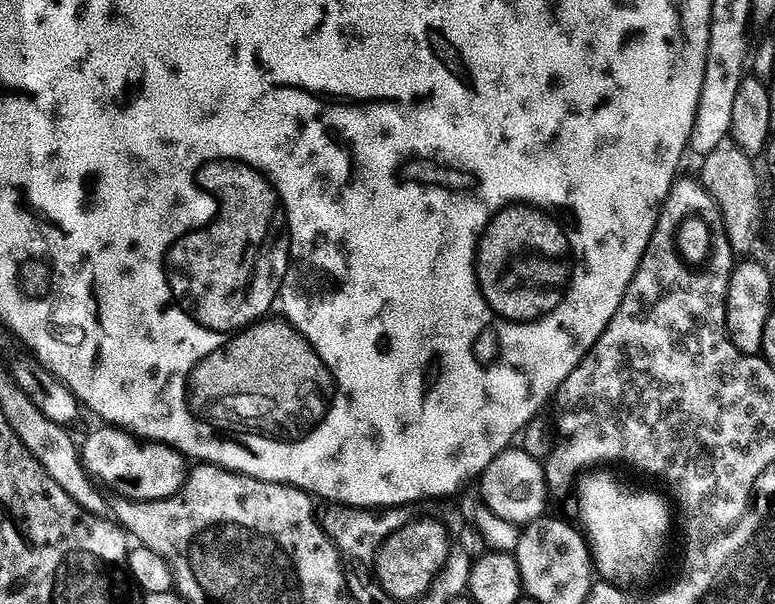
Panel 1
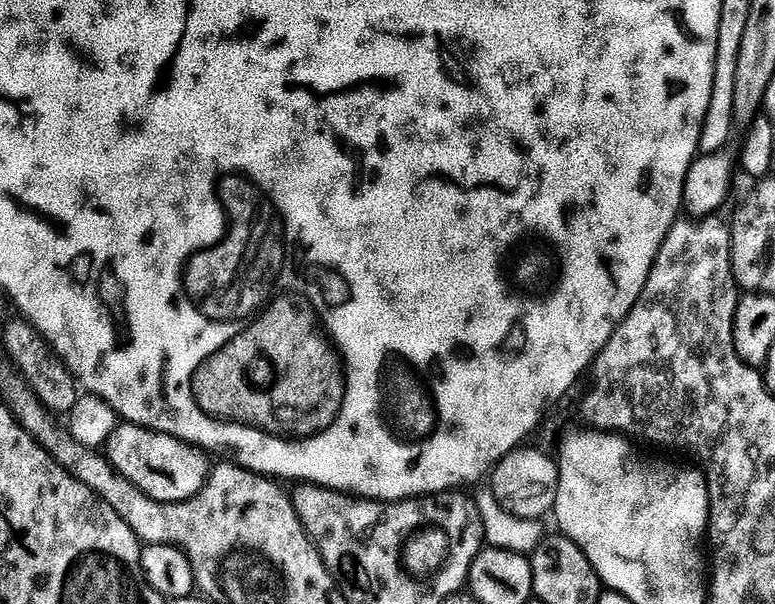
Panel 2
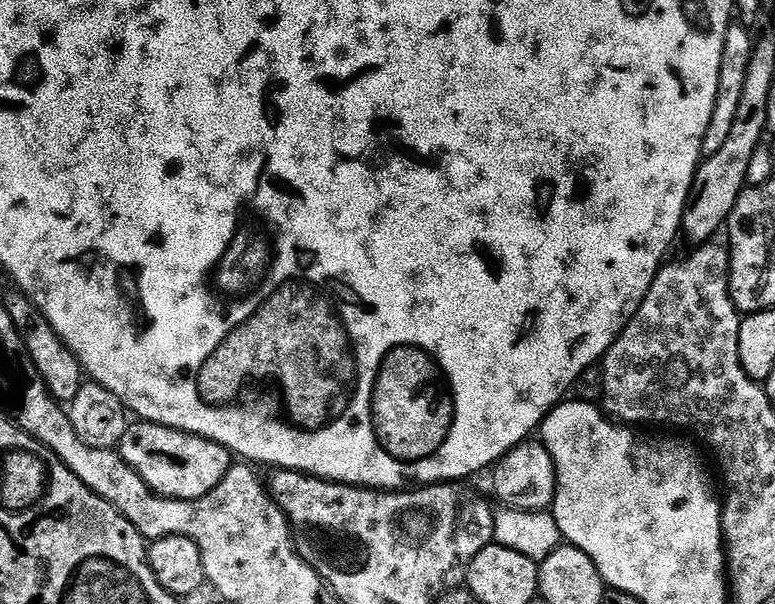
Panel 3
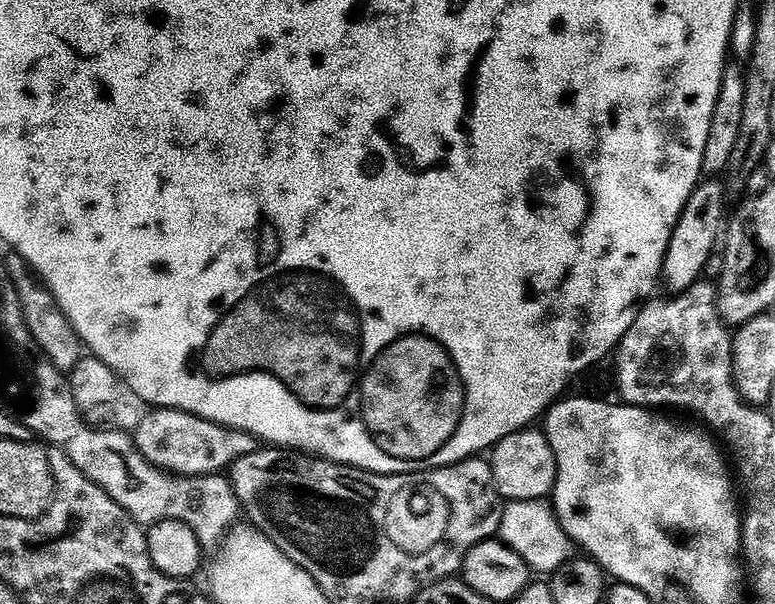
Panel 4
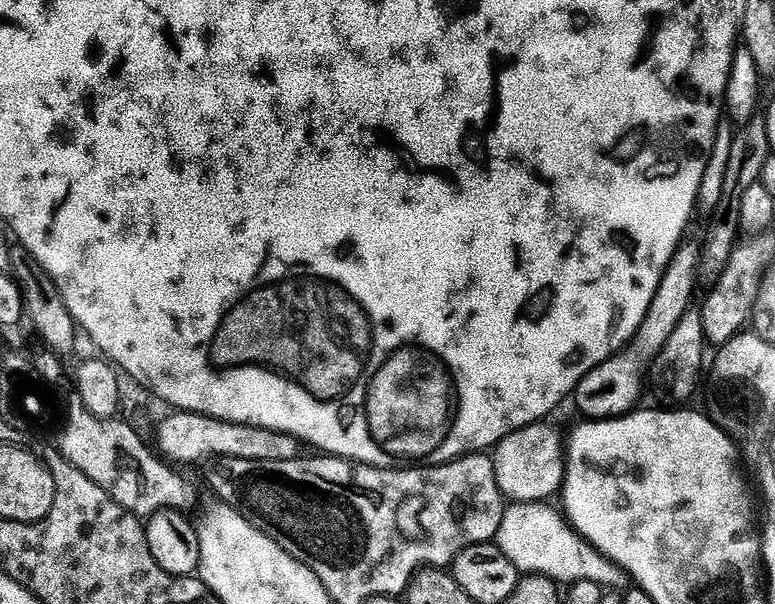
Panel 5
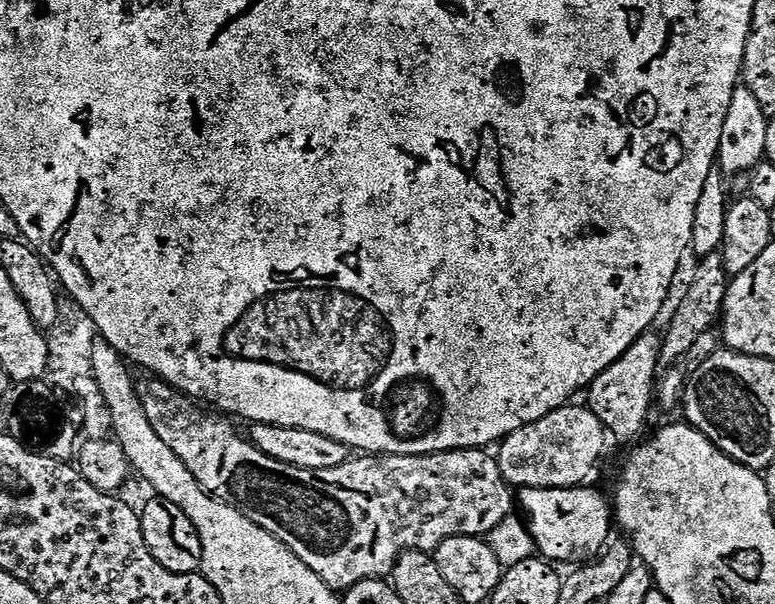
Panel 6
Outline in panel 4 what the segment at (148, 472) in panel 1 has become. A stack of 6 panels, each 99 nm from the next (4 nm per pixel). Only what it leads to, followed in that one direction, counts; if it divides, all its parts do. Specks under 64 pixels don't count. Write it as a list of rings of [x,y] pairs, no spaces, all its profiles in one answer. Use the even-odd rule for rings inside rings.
[[[174,408],[153,411],[136,428],[134,439],[138,451],[155,468],[177,478],[199,478],[223,473],[231,469],[232,464],[238,462],[238,458],[249,456],[258,448],[256,437],[248,432],[223,428],[220,424],[191,416],[188,412],[177,412]]]

